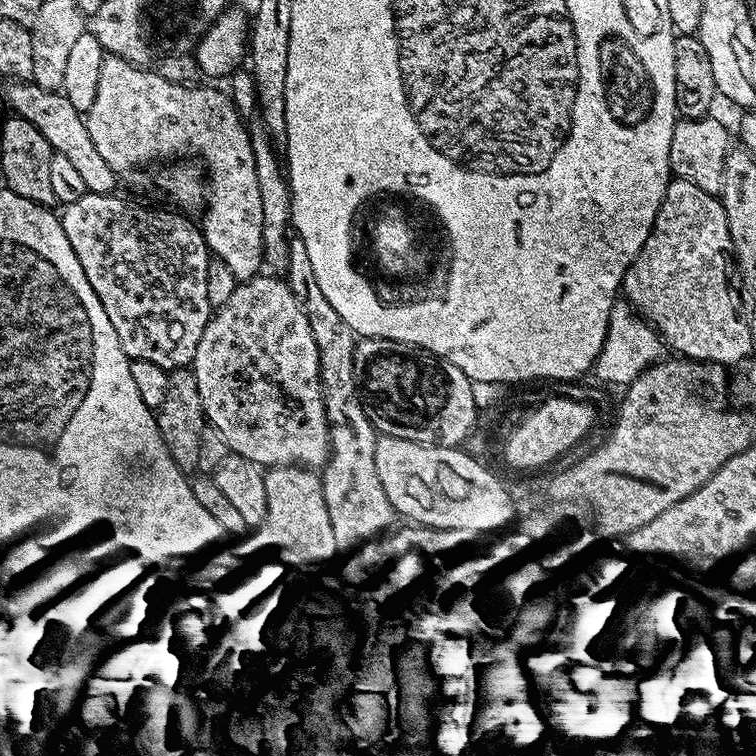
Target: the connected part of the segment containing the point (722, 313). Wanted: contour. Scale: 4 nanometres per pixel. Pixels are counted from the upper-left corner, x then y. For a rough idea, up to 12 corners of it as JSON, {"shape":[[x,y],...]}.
{"shape":[[672,178],[622,296],[673,353],[751,354],[723,203]]}

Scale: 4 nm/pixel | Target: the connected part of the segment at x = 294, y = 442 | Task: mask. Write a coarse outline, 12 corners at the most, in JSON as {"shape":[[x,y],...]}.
{"shape":[[287,279],[237,283],[191,362],[229,453],[323,469],[314,330]]}

